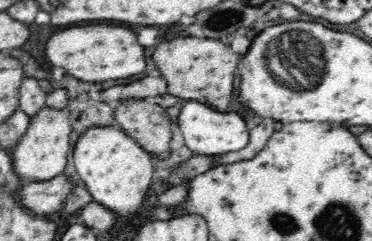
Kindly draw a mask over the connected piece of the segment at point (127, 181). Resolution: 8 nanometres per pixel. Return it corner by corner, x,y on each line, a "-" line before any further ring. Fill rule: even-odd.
117,125
91,126
79,134
73,150
73,163
93,200
113,210
116,217
135,217
141,209
145,193
153,179
151,155
136,139

